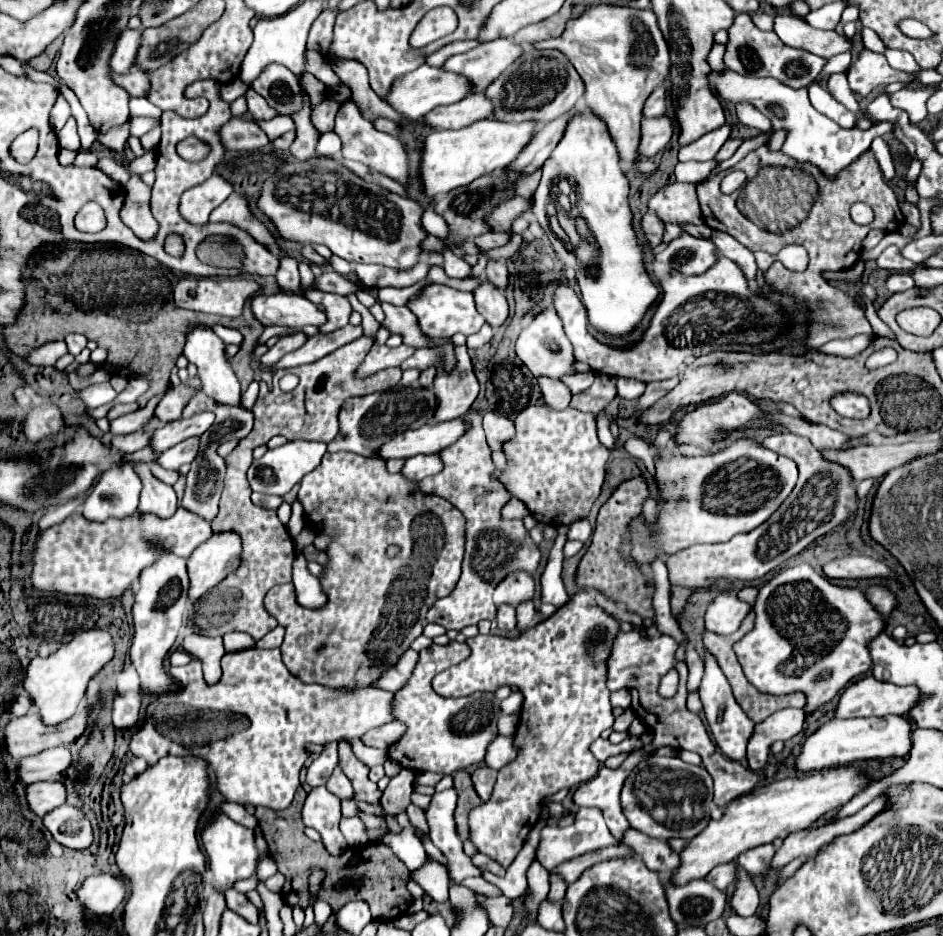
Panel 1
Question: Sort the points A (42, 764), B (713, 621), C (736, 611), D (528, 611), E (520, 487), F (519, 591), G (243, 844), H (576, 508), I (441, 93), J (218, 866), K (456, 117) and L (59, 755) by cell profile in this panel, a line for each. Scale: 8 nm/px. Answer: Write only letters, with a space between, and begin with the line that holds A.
A L
B C
D
E H
F
G J
I
K

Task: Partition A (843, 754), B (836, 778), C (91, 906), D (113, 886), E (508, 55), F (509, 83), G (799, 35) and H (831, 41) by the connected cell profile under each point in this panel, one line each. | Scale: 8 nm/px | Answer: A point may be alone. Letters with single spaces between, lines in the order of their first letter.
A
B
C D
E
F
G H

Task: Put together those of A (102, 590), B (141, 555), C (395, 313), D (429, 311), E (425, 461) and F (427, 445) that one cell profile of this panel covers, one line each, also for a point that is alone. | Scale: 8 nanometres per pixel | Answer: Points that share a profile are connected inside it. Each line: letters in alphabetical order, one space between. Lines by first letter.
A B
C
D
E
F

